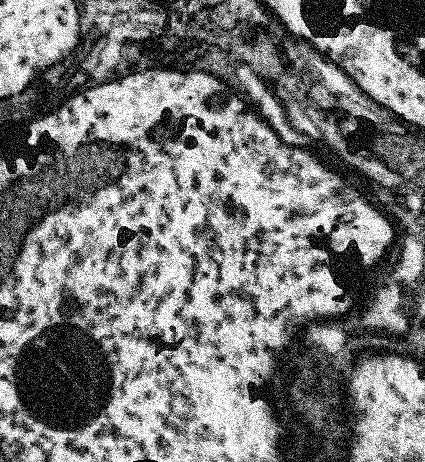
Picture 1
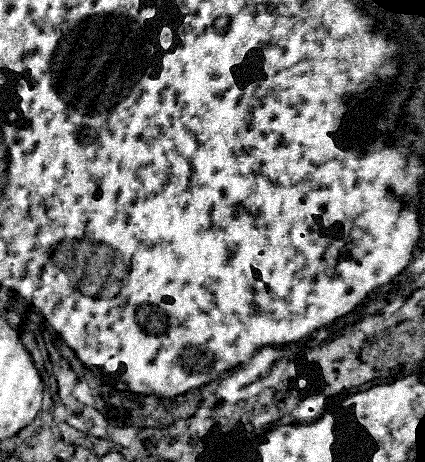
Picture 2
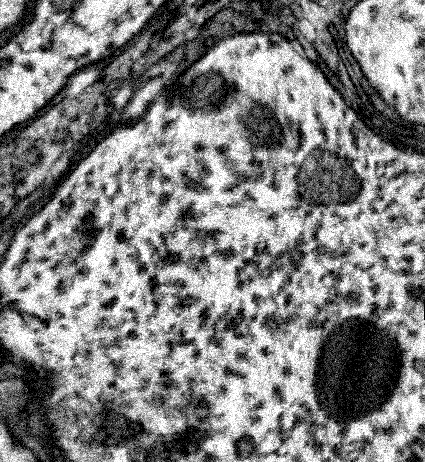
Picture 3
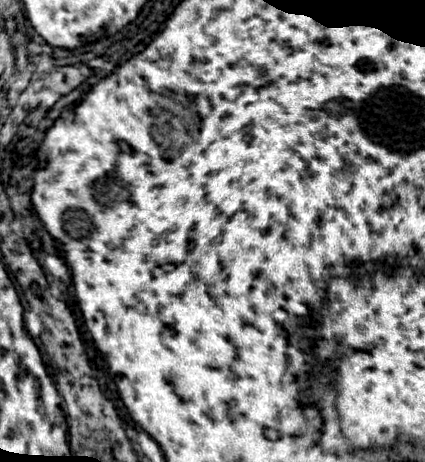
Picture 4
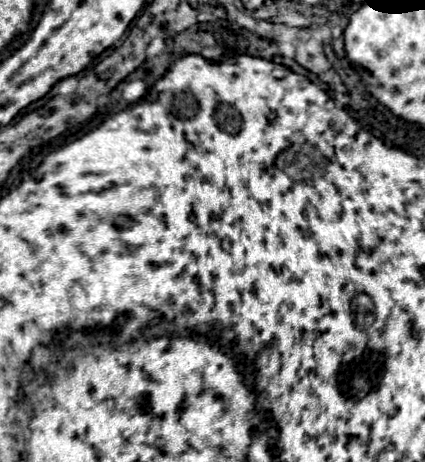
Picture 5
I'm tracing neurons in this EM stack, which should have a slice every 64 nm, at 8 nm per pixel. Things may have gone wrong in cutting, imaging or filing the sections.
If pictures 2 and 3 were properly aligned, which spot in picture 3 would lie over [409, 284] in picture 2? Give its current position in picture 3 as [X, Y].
[11, 227]

